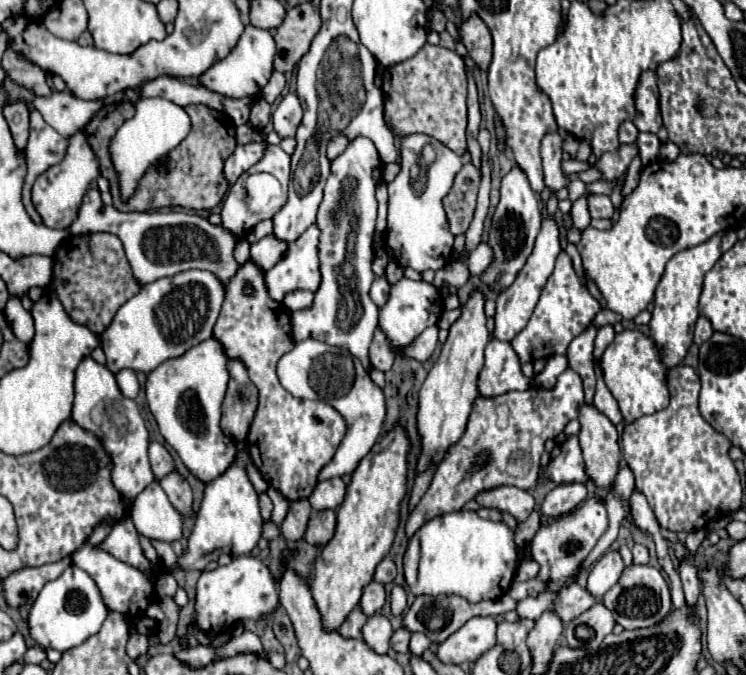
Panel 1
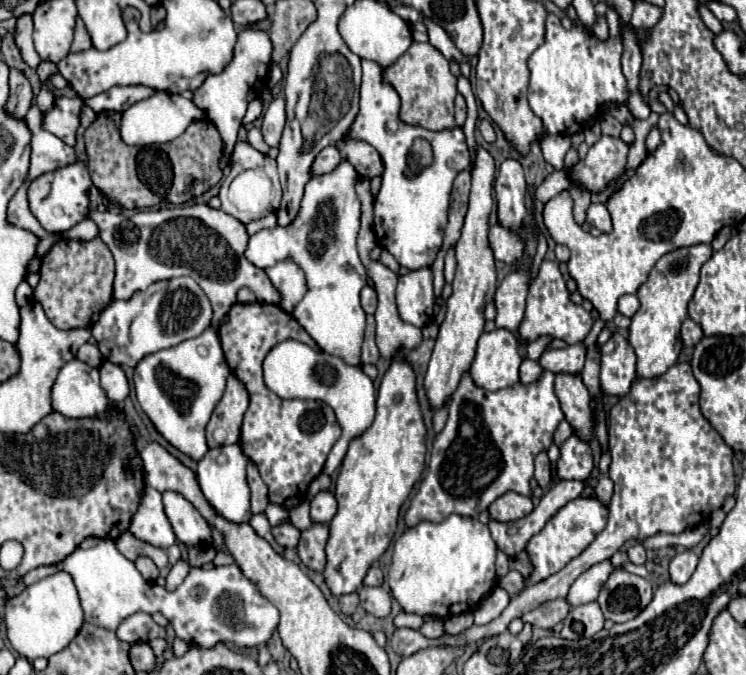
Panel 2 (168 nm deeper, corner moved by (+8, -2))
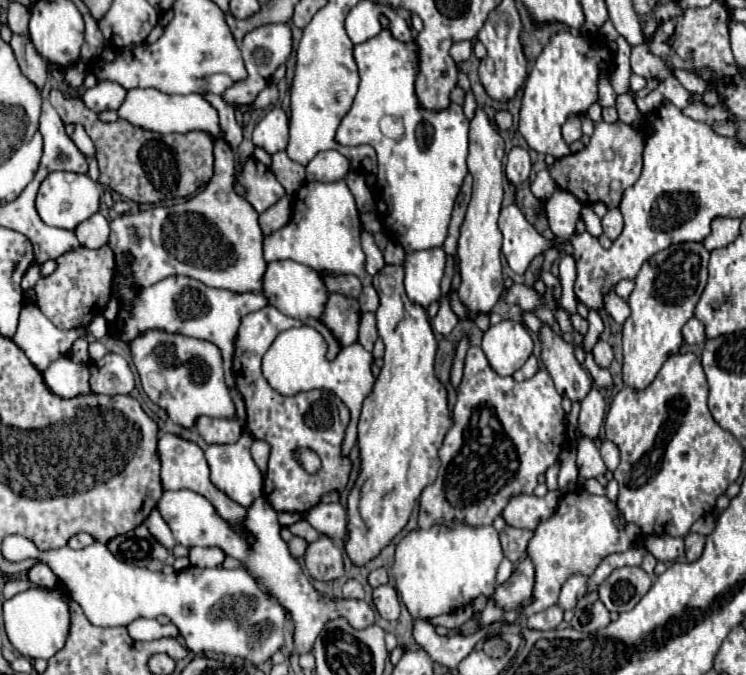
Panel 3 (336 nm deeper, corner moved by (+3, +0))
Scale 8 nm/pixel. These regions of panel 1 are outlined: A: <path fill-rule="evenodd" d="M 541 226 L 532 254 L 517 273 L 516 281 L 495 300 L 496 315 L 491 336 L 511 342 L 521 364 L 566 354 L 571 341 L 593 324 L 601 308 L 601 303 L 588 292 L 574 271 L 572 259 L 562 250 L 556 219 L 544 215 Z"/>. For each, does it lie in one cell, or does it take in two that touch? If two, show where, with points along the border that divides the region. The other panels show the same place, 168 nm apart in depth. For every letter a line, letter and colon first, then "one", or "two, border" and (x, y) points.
A: two, border (562, 250), (556, 257), (553, 271), (541, 289), (527, 322), (511, 341)

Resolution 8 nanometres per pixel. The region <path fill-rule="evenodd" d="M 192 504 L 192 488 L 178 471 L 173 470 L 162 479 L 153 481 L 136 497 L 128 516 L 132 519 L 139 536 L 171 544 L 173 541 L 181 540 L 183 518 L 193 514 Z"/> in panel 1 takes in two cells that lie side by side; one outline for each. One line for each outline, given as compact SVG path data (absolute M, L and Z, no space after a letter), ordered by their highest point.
M173 470L167 476L159 479L159 484L168 496L168 500L172 502L172 505L183 517L193 514L192 488L178 471Z
M159 480L153 481L136 497L128 516L139 536L148 540L156 539L171 544L182 538L184 517L168 500Z

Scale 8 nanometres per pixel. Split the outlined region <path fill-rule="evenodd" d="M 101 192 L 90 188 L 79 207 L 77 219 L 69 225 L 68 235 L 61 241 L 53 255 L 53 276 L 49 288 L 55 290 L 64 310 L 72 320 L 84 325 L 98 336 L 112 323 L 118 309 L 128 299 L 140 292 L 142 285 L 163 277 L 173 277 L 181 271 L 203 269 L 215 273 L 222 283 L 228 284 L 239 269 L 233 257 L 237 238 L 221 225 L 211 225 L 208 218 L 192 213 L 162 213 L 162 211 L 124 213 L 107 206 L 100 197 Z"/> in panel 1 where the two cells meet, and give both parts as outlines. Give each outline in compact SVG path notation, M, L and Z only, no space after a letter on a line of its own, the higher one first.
M90 188L79 207L77 219L69 225L68 235L91 233L113 233L120 238L126 258L134 276L140 284L150 284L163 277L173 277L181 271L203 269L215 273L222 283L228 284L239 269L233 257L237 238L221 225L211 225L208 218L192 213L162 213L162 211L124 213L107 206L100 197L101 192Z
M113 233L67 235L53 255L53 276L49 288L55 290L72 320L98 336L112 323L118 309L140 292L142 284L134 276L122 241Z

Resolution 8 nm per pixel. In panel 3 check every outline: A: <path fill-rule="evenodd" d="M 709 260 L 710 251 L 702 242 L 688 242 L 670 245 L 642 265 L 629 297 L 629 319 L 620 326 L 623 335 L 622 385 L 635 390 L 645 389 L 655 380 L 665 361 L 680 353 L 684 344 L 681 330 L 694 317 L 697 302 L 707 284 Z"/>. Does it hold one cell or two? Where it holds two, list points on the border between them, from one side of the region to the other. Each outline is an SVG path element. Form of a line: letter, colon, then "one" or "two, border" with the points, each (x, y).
A: one

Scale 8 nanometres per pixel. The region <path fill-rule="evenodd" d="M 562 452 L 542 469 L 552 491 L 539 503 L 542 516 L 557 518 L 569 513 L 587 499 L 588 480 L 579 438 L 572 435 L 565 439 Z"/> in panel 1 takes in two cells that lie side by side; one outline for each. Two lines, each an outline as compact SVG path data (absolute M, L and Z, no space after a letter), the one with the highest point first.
M572 435L565 439L562 452L542 469L548 484L557 486L565 483L587 483L588 477L583 461L579 438Z
M565 483L552 486L552 491L539 503L542 516L557 518L559 515L569 513L587 499L587 487L585 483Z

